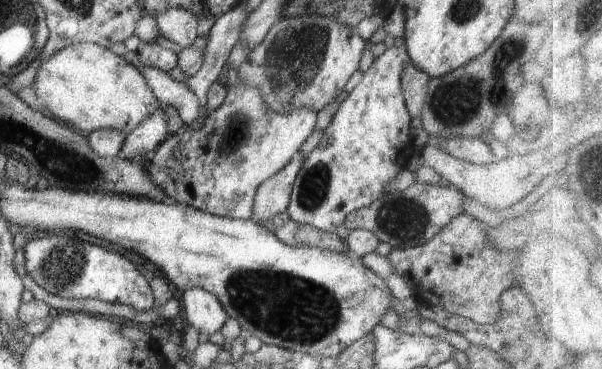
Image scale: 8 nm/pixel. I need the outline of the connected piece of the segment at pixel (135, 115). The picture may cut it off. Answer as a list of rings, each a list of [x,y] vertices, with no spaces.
[[[92,43],[73,44],[57,51],[51,59],[38,67],[32,86],[47,115],[74,127],[85,136],[100,129],[117,129],[126,134],[131,133],[162,106],[137,67],[124,56],[119,57],[111,50]]]

